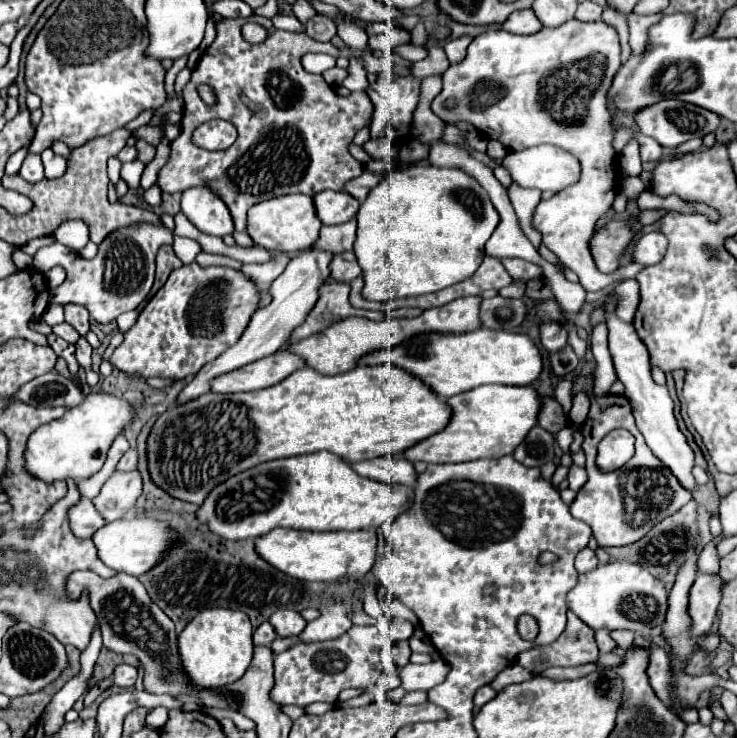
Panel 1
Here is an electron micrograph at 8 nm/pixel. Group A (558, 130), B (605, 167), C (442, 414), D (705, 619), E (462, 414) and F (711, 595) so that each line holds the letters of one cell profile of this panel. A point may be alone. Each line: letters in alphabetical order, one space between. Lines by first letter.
A B
C
D F
E

